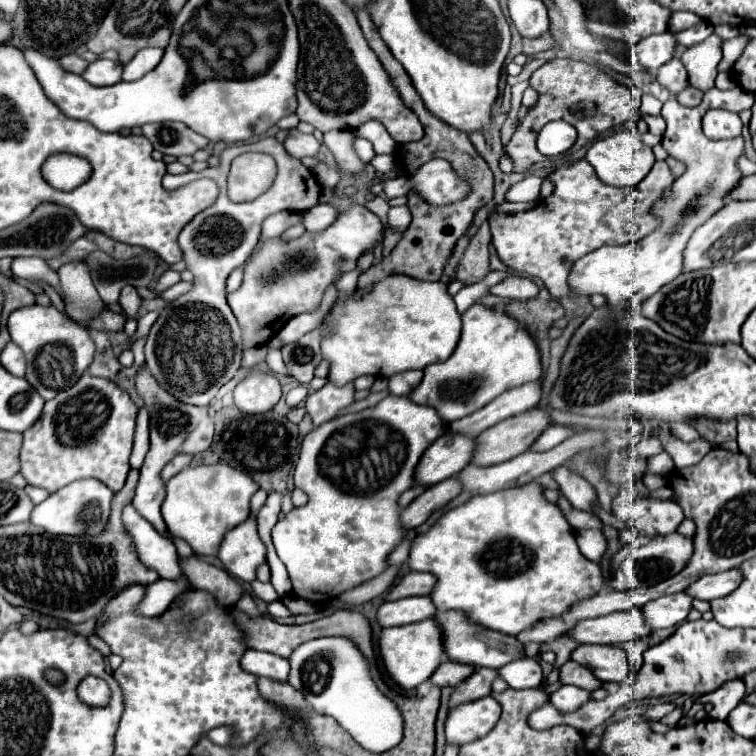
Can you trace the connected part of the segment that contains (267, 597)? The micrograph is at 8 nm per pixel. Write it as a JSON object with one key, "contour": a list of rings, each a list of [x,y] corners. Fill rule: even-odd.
{"contour":[[[254,580],[254,582],[252,582],[252,590],[254,590],[254,596],[262,598],[264,602],[280,600],[280,596],[274,592],[274,586],[272,586],[272,584],[264,584],[264,582]]]}

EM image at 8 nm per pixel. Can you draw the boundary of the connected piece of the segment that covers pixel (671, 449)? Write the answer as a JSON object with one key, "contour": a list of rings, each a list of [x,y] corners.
{"contour":[[[666,432],[666,438],[662,438],[662,440],[664,440],[664,446],[666,446],[666,452],[676,462],[676,468],[694,466],[710,452],[710,444],[704,438],[686,444],[686,442],[678,440],[672,432]]]}

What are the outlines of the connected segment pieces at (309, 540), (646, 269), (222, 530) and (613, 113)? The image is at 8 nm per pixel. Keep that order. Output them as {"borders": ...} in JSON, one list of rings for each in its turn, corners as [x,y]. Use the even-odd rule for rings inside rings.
{"borders":[[[[388,394],[376,406],[362,412],[344,414],[334,418],[310,434],[302,442],[300,457],[295,466],[293,480],[308,494],[308,504],[294,508],[272,530],[272,544],[278,558],[286,566],[292,592],[298,598],[322,598],[328,602],[346,590],[352,590],[388,568],[390,552],[402,542],[406,530],[400,522],[402,506],[398,498],[402,492],[416,484],[414,472],[424,450],[446,432],[446,422],[426,404],[414,404],[406,396]]],[[[740,86],[732,90],[712,88],[704,94],[704,100],[696,108],[686,108],[670,98],[662,106],[662,118],[666,120],[666,132],[662,136],[662,146],[670,156],[686,164],[686,172],[664,192],[662,200],[654,206],[654,216],[662,220],[662,226],[648,234],[636,244],[624,246],[606,246],[582,256],[568,276],[572,294],[576,296],[594,296],[602,294],[608,298],[608,306],[614,310],[638,310],[640,304],[650,298],[658,288],[674,280],[682,272],[682,250],[686,248],[692,232],[704,224],[712,214],[716,214],[724,204],[730,190],[742,178],[736,168],[736,158],[744,154],[744,140],[710,140],[702,132],[702,116],[710,108],[738,108],[736,98],[754,98]]],[[[228,464],[214,466],[190,466],[174,476],[166,484],[166,500],[162,504],[162,516],[168,530],[184,538],[194,554],[216,556],[222,536],[242,524],[250,514],[250,498],[258,490],[258,484],[248,472],[232,468]]],[[[554,58],[554,60],[546,62],[532,74],[530,86],[538,92],[538,100],[526,114],[520,128],[514,132],[512,140],[504,146],[506,152],[510,154],[510,158],[514,160],[514,172],[520,172],[520,174],[526,174],[532,164],[546,160],[546,156],[542,156],[536,148],[536,138],[544,124],[548,124],[552,120],[564,120],[564,122],[572,124],[578,130],[578,140],[570,152],[576,152],[584,144],[592,142],[596,136],[626,124],[632,118],[632,114],[636,112],[630,90],[626,86],[618,84],[608,74],[600,72],[596,66],[576,62],[576,60]],[[608,96],[612,98],[610,102],[608,102]]]]}

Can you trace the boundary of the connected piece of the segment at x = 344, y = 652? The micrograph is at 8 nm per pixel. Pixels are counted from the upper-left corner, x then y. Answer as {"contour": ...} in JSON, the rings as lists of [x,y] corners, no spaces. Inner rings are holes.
{"contour":[[[330,636],[304,642],[292,652],[290,666],[288,684],[302,692],[306,702],[312,704],[318,714],[332,716],[344,730],[350,730],[352,738],[362,748],[384,752],[402,740],[404,720],[400,708],[378,690],[372,680],[368,660],[350,638]]]}

